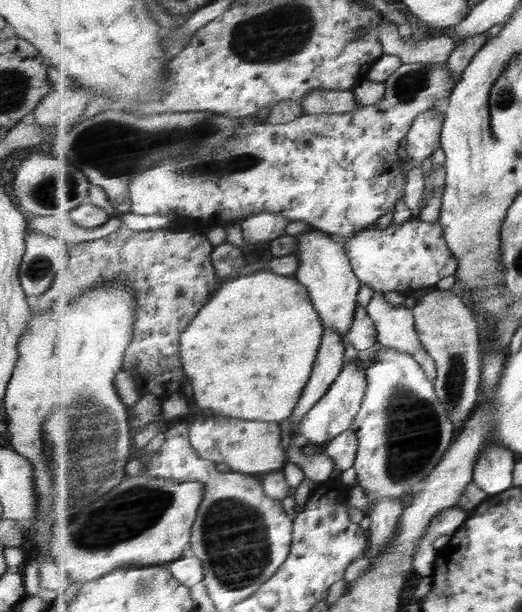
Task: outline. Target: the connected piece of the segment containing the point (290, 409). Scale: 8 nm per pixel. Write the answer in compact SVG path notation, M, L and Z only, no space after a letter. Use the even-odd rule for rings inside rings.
M260 270L259 272L246 271L235 280L224 283L217 293L218 295L206 304L206 309L202 308L196 319L192 321L190 329L182 335L182 361L186 365L186 373L192 379L192 385L196 389L198 403L202 407L214 409L216 413L230 415L230 417L240 417L243 420L262 420L262 417L264 417L263 420L267 422L282 422L290 419L294 415L294 410L298 407L298 402L302 399L302 394L306 391L306 386L310 383L310 378L313 376L327 331L325 322L318 311L317 305L314 305L308 287L294 275L284 276L270 270Z

